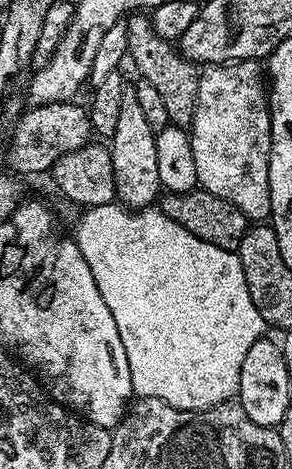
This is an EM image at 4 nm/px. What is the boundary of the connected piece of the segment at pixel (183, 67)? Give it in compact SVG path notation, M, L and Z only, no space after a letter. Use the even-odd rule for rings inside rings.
M128 16L125 21L126 25L127 56L133 59L138 76L142 80L153 83L153 88L161 94L161 100L165 103L165 115L170 124L180 127L190 126L197 107L200 66L196 65L194 61L185 59L170 40L155 34L150 16Z

